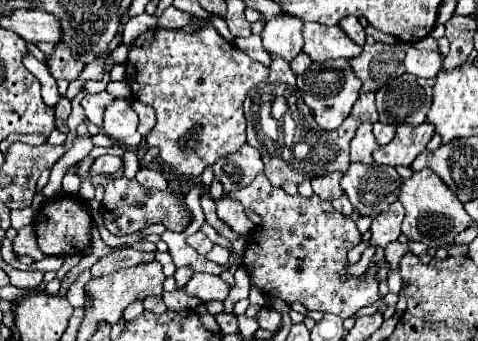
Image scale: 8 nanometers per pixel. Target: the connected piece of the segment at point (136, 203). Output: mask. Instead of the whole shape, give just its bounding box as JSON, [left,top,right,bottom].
[90,174,192,236]

